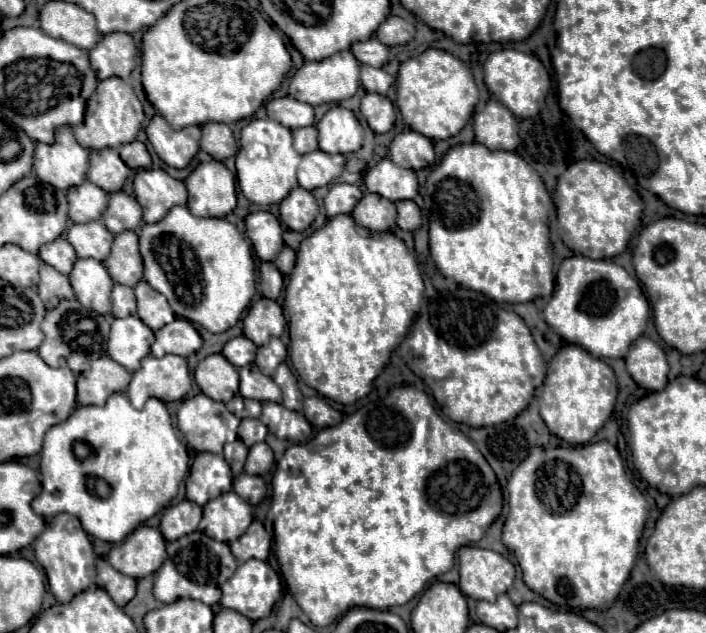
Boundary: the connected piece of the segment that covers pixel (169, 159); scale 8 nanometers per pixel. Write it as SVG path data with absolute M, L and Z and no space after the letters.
M155 114L147 126L147 138L157 156L171 168L185 168L195 158L201 140L199 126L173 130L163 116Z

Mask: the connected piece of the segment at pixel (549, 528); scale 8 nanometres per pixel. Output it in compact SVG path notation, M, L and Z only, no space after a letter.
M605 440L573 448L533 448L511 474L507 488L511 512L503 526L503 544L521 566L525 584L561 608L607 610L631 574L649 512L645 496L625 476L617 448Z

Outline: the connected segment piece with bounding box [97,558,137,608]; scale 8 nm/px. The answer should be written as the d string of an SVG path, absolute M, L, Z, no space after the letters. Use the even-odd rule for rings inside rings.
M99 558L97 560L97 586L103 588L115 600L115 604L123 608L135 596L137 580L117 572L105 558Z

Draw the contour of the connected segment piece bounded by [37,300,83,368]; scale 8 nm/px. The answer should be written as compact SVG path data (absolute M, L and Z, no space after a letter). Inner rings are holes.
M61 300L57 308L53 308L45 314L45 320L41 324L43 334L45 334L45 342L41 344L41 348L37 352L53 368L57 368L61 364L61 360L69 360L71 354L75 354L63 342L63 336L61 336L61 330L59 330L59 322L61 322L63 314L73 310L73 308L83 308L83 306L77 300Z

